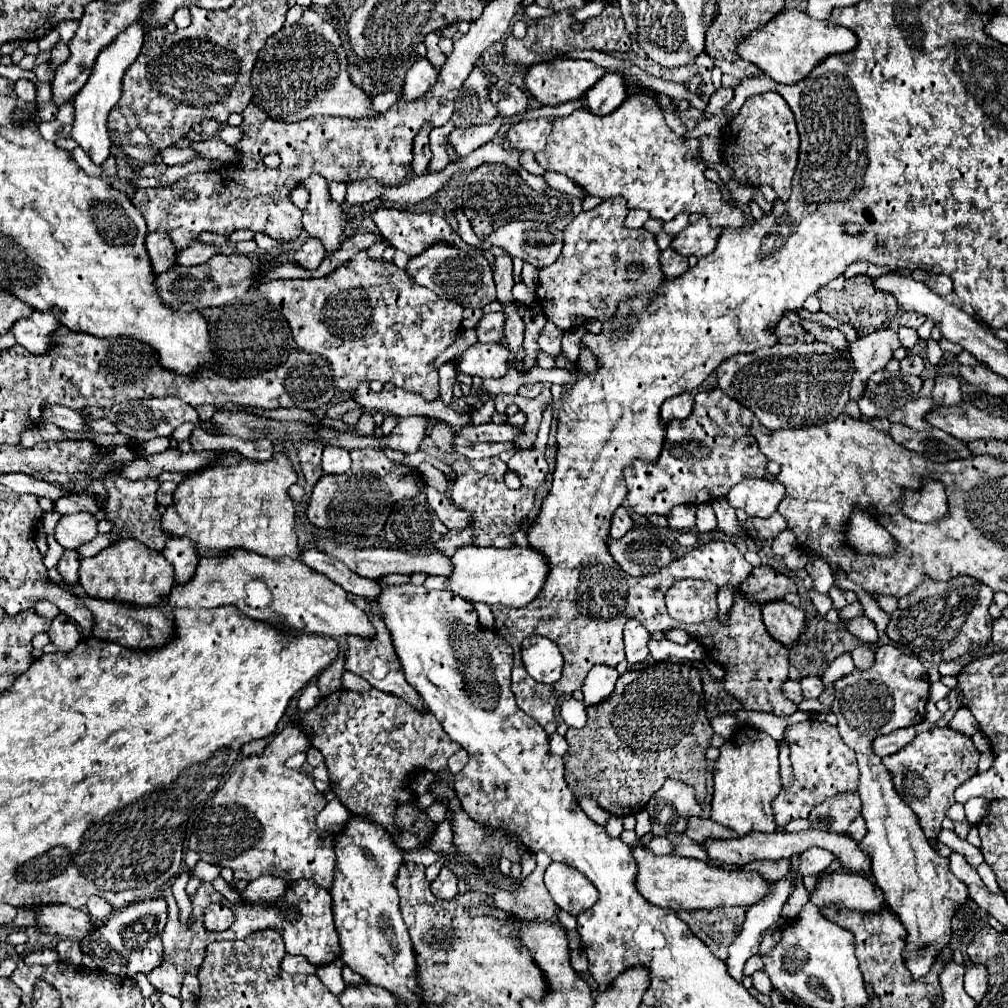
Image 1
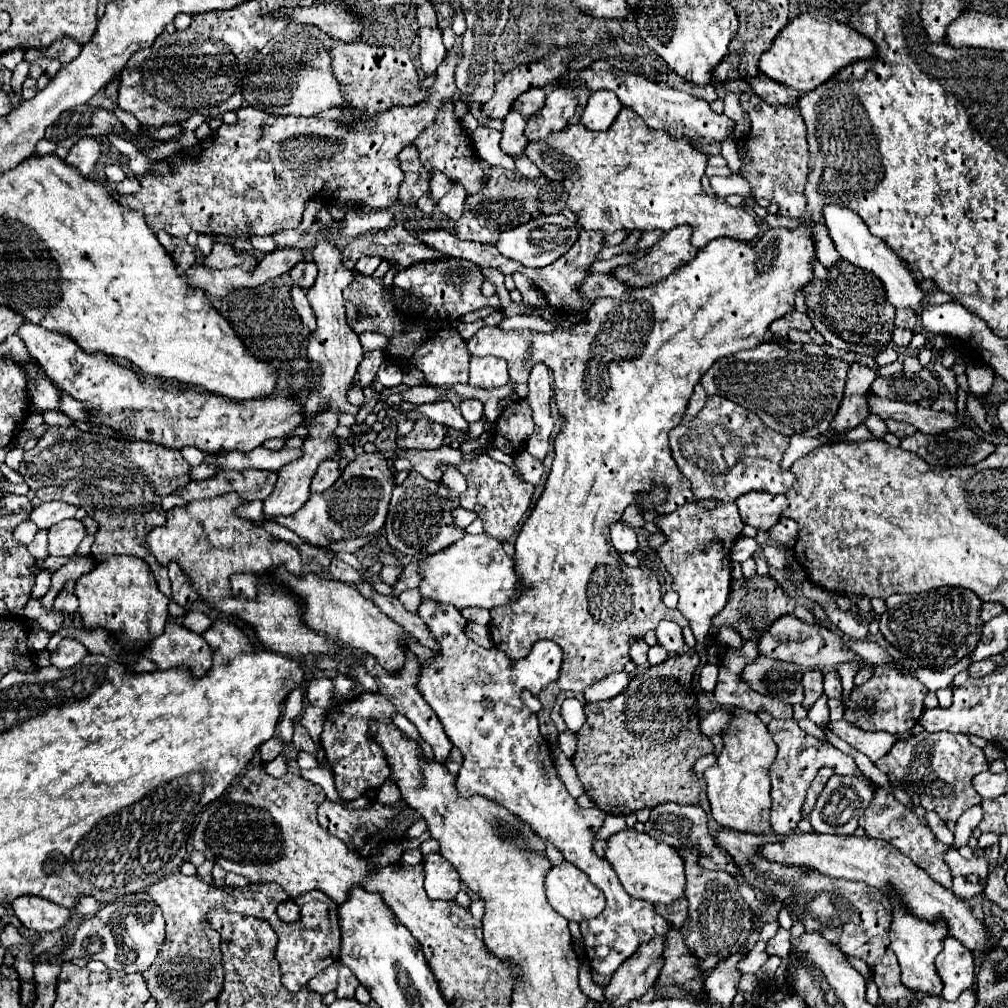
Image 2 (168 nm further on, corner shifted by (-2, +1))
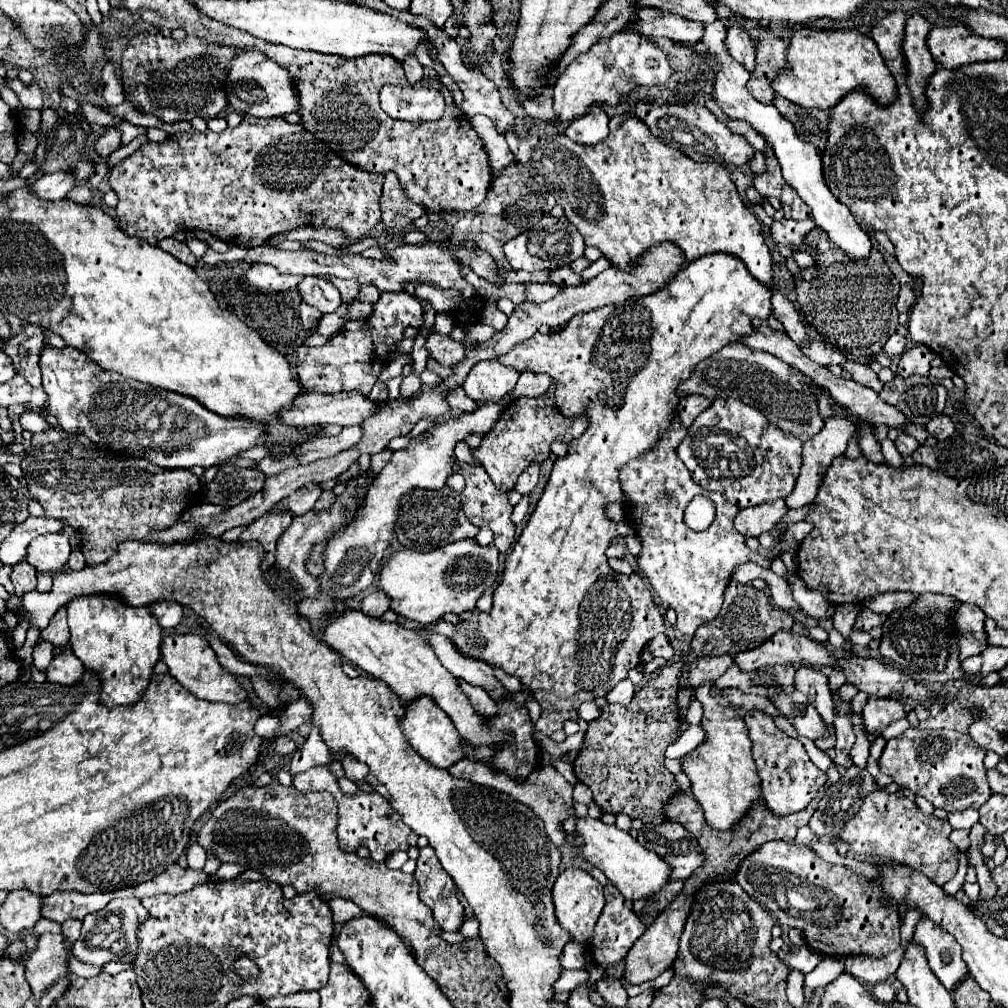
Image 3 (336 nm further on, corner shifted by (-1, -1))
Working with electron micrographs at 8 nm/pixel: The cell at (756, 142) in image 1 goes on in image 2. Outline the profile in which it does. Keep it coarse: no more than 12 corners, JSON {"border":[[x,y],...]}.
{"border":[[740,96],[751,130],[740,176],[780,214],[806,212],[802,116]]}

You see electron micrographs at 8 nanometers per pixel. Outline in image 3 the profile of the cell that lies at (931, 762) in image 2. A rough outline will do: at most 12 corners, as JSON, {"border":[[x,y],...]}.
{"border":[[909,728],[879,770],[935,808],[991,796],[969,734]]}

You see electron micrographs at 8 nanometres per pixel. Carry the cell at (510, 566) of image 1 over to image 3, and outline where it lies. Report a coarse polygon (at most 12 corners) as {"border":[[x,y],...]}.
{"border":[[473,538],[401,550],[379,588],[425,626],[473,610],[499,552]]}

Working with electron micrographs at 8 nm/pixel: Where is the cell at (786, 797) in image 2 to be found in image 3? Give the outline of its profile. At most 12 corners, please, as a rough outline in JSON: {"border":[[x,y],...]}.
{"border":[[745,712],[765,806],[799,812],[825,784],[805,746]]}

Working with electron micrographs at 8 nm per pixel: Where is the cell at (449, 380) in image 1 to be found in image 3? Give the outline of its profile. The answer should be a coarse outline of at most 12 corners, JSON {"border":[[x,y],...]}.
{"border":[[461,440],[455,446],[455,458],[469,464],[479,464],[471,458],[469,446]]}

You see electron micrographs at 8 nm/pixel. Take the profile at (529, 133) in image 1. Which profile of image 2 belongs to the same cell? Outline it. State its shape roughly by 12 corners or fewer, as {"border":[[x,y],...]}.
{"border":[[554,88],[546,106],[528,120],[528,140],[564,130],[576,114],[578,94]]}

